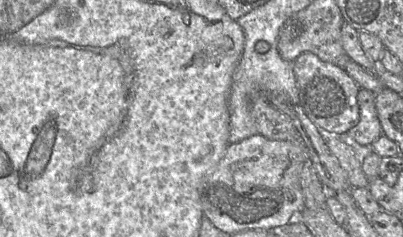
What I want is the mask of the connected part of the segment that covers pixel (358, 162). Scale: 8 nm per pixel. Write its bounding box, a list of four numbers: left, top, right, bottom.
[326,134,369,189]

